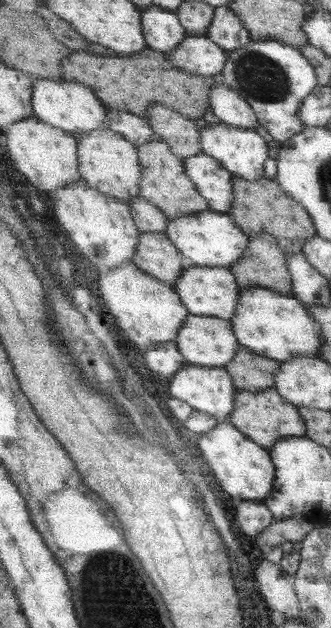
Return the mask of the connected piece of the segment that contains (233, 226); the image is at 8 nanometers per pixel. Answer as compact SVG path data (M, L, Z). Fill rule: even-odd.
M208 210L197 214L170 220L165 233L178 247L183 256L185 268L193 266L228 267L233 265L242 254L246 254L249 235L238 226L229 213Z

